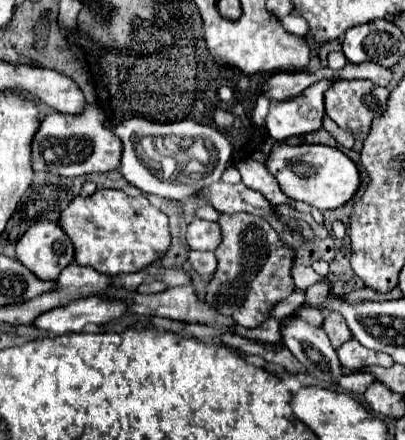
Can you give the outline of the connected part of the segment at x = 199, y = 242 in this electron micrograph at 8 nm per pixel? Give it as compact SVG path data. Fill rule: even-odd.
M193 219L193 223L187 227L187 245L189 249L197 251L215 251L221 241L221 229L217 223Z

